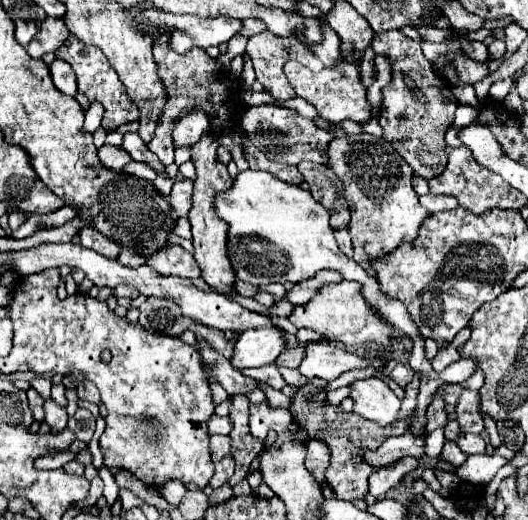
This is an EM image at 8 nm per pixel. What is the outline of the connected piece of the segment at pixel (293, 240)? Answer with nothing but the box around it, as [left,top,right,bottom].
[213,170,439,436]

